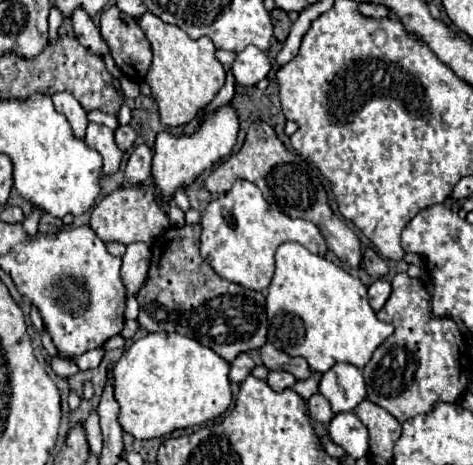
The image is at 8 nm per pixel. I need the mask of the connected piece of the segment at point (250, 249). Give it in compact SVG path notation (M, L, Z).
M237 180L233 188L217 200L211 200L201 214L201 256L221 278L251 290L265 290L273 278L273 254L283 242L299 242L309 252L323 256L325 238L309 220L293 220L277 208L271 208L259 188L249 180Z

